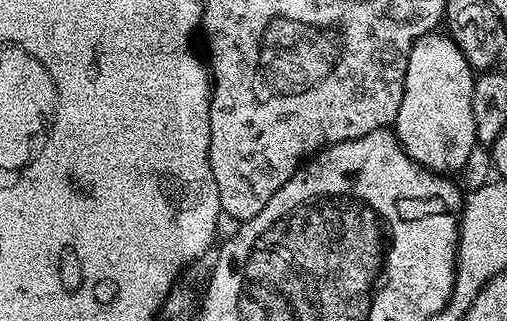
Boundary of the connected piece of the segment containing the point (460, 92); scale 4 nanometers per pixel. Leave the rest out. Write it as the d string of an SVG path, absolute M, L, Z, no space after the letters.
M433 31L414 43L406 67L402 107L394 122L396 138L412 161L432 173L456 175L471 159L472 148L478 145L472 110L475 82L471 63L447 32Z

